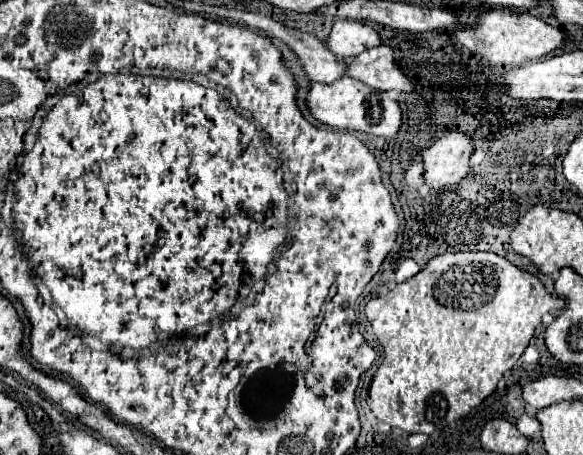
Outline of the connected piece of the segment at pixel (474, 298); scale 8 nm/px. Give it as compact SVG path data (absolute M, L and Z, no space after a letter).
M469 251L433 257L415 277L397 285L385 297L375 297L365 305L365 315L373 325L373 333L385 349L385 359L369 387L367 403L373 415L405 433L431 435L441 431L449 423L465 417L495 391L501 375L517 363L533 339L543 313L551 313L563 305L563 299L555 299L547 293L535 275L495 253Z

